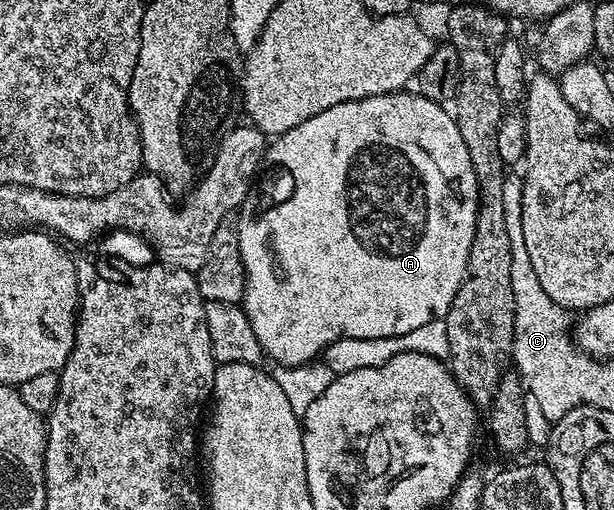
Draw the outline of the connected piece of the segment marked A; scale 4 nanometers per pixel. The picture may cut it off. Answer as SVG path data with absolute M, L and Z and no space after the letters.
M405 89L405 90L402 90L402 91L392 91L392 92L390 92L390 93L389 93L389 95L375 95L375 96L374 96L374 97L366 97L366 98L365 98L365 99L359 99L359 100L358 100L358 101L346 101L346 102L345 102L345 103L343 103L343 104L342 104L342 105L334 105L334 106L333 106L333 107L331 107L331 108L330 108L330 109L326 109L326 110L325 110L325 111L323 111L323 112L322 112L322 113L318 113L318 114L317 114L317 115L315 115L315 116L314 116L314 117L310 117L310 121L302 121L302 125L294 125L294 129L290 129L290 130L289 130L289 131L288 131L288 132L286 132L286 134L284 134L284 135L281 135L281 136L279 136L279 138L277 138L277 139L276 139L276 140L275 140L275 142L273 142L273 143L272 143L272 144L271 144L271 147L273 147L273 148L274 148L274 149L275 149L275 151L276 151L276 159L280 159L280 163L284 163L284 164L286 164L286 166L288 166L288 168L290 168L290 169L291 169L291 171L292 171L292 175L293 175L293 177L295 177L295 178L296 178L296 188L294 188L294 193L293 193L293 195L292 195L292 199L291 199L291 200L290 200L290 201L289 201L289 203L284 203L284 207L276 207L276 208L275 208L275 209L273 209L273 210L271 210L271 211L269 211L269 212L267 212L267 214L265 214L265 216L264 216L264 218L263 218L263 221L262 221L262 222L261 222L261 223L260 223L260 226L259 226L259 228L258 228L258 230L254 230L254 229L249 229L249 230L248 230L248 231L247 231L247 232L246 232L246 233L244 233L244 236L242 236L242 238L241 238L241 239L240 239L240 252L241 252L241 253L242 253L242 257L243 257L243 258L244 258L244 271L245 271L245 272L246 272L246 285L245 285L245 286L244 286L244 297L243 297L243 300L242 300L242 306L243 306L243 308L244 308L244 312L245 312L245 313L246 313L246 314L248 314L248 320L249 320L249 321L250 321L250 325L251 325L251 326L252 326L252 328L253 328L253 329L254 329L254 337L258 337L258 341L259 341L259 342L260 342L260 344L261 344L261 345L262 345L262 349L263 349L263 350L264 350L264 353L265 353L265 356L267 356L267 358L268 358L268 359L269 359L269 360L270 360L270 359L271 359L271 358L272 358L272 359L273 359L273 361L274 361L274 362L273 362L273 364L276 364L276 365L279 365L279 366L281 366L281 367L298 367L298 366L302 366L302 364L304 364L304 363L310 363L310 362L313 362L313 360L315 360L315 359L316 359L316 358L317 358L317 356L319 356L319 355L320 355L320 354L321 354L321 352L323 352L323 350L324 350L324 348L325 348L325 347L328 347L328 346L329 346L329 345L330 345L330 344L331 344L331 343L333 343L333 342L334 342L334 341L338 341L338 340L339 340L339 339L389 339L389 338L390 338L390 337L394 337L394 336L395 336L395 335L405 335L405 334L406 334L406 333L410 333L410 332L411 332L411 331L413 331L413 330L414 330L414 329L422 329L422 325L426 325L426 324L427 324L427 323L429 323L429 322L430 322L430 321L434 321L434 320L435 320L435 319L443 319L443 318L444 318L444 314L446 314L446 313L447 313L447 311L448 311L448 310L449 310L449 309L450 309L450 305L451 305L451 304L452 304L452 302L453 302L453 301L454 301L454 297L455 297L455 296L456 296L456 294L457 294L457 293L458 293L458 289L459 289L459 288L460 288L460 286L461 286L461 285L462 285L462 277L463 277L463 276L464 276L464 274L465 274L465 273L466 273L466 261L467 261L467 260L468 260L468 258L469 258L469 257L470 257L470 245L471 245L471 244L472 244L472 242L473 242L473 241L474 241L474 225L475 225L475 224L476 224L476 205L477 205L477 202L478 202L478 188L477 188L477 186L476 186L476 174L475 174L475 173L474 173L474 169L473 169L473 168L472 168L472 162L471 162L471 161L470 161L470 153L466 153L466 141L462 141L462 133L458 133L458 125L457 125L457 124L456 124L456 121L455 121L455 118L453 118L453 116L452 116L452 115L451 115L451 114L449 114L449 112L448 112L448 115L447 115L447 113L446 113L446 112L444 112L444 110L445 110L445 108L444 108L444 107L443 107L443 106L441 106L441 104L439 104L439 103L435 103L435 102L434 102L434 101L430 101L430 100L429 100L429 99L427 99L427 98L426 98L426 97L422 97L422 96L421 96L421 95L419 95L419 93L413 93L413 92L412 92L412 95L411 95L411 93L410 93L410 92L411 92L411 90L408 90L408 89Z

